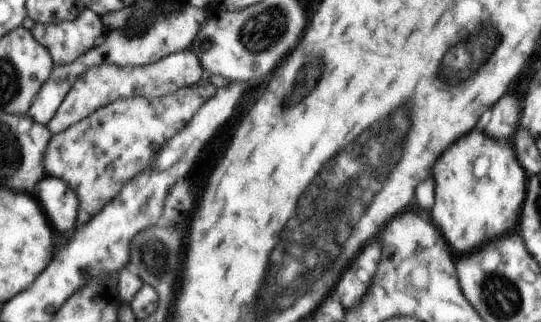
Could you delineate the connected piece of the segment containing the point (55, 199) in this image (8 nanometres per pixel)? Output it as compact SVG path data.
M46 175L40 182L38 196L44 200L44 208L48 208L48 216L52 216L52 224L60 228L60 232L70 232L76 226L80 200L72 188L64 180Z

